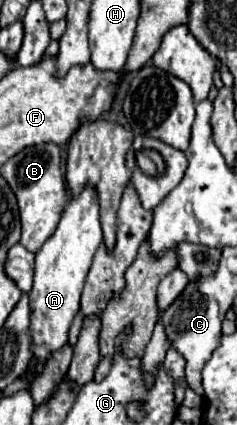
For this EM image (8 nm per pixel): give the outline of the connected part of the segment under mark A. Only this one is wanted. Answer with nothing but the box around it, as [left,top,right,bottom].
[22,188,102,390]

